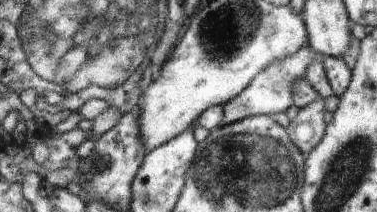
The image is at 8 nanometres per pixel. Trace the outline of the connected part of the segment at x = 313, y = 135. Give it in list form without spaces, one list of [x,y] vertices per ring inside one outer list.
[[[318,95],[318,99],[306,107],[302,107],[298,111],[298,115],[292,119],[290,127],[292,129],[292,142],[304,157],[307,157],[314,147],[322,141],[325,127],[327,126],[324,121],[326,113],[325,98]]]

